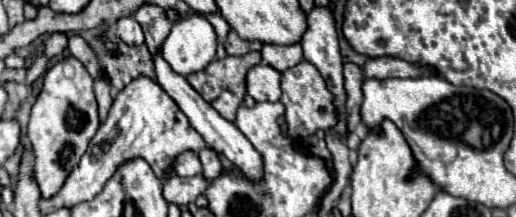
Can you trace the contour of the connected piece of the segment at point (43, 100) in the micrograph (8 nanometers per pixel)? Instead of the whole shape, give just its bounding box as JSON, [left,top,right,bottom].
[26,57,100,199]

